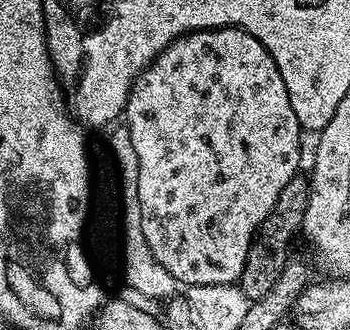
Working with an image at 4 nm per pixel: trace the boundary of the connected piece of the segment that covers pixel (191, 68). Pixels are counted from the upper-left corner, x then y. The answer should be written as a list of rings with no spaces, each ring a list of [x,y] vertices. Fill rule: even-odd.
[[[204,29],[198,33],[188,33],[178,41],[172,41],[163,52],[135,79],[131,87],[131,95],[125,104],[124,124],[131,135],[131,144],[135,147],[135,156],[139,159],[139,207],[142,209],[142,227],[144,238],[151,247],[152,254],[163,263],[163,267],[174,276],[182,286],[214,285],[240,282],[241,272],[247,263],[247,255],[254,248],[262,223],[271,215],[283,187],[292,177],[298,176],[301,165],[301,136],[303,130],[299,119],[295,119],[295,111],[291,111],[291,99],[287,99],[287,87],[283,87],[283,75],[279,75],[279,67],[275,59],[251,35],[242,29]]]

